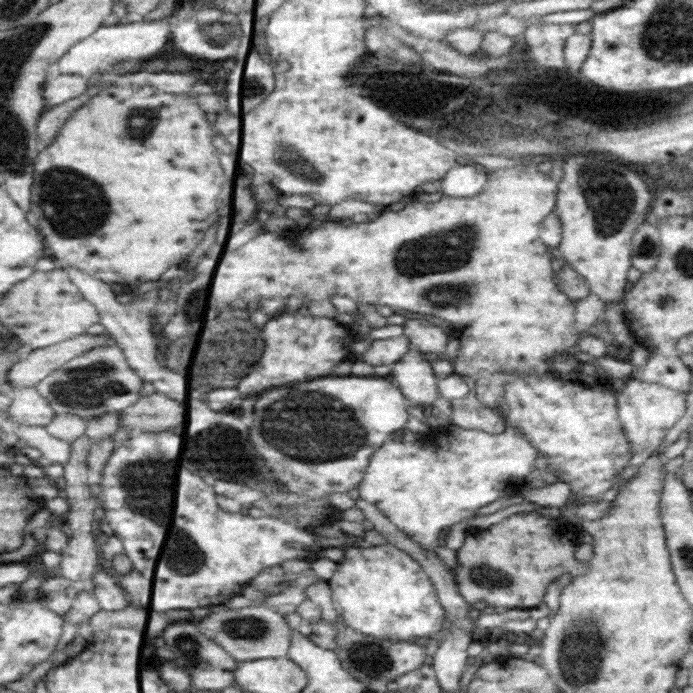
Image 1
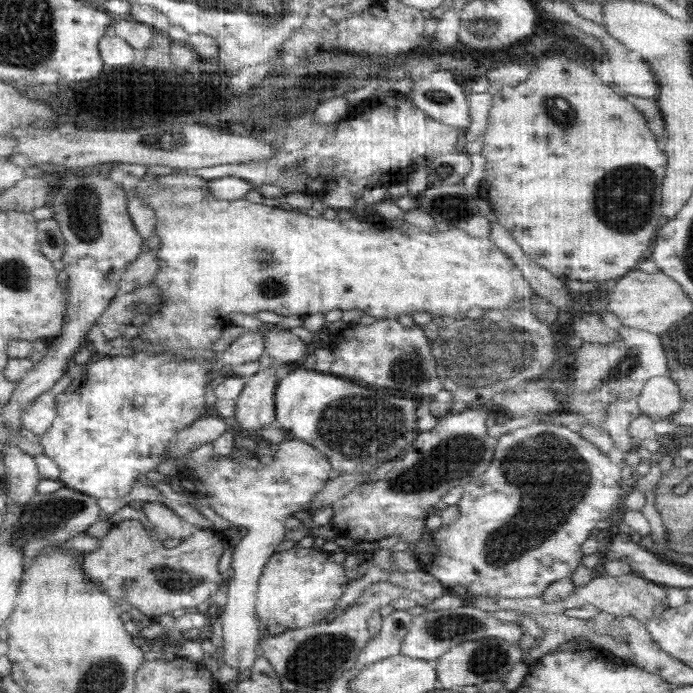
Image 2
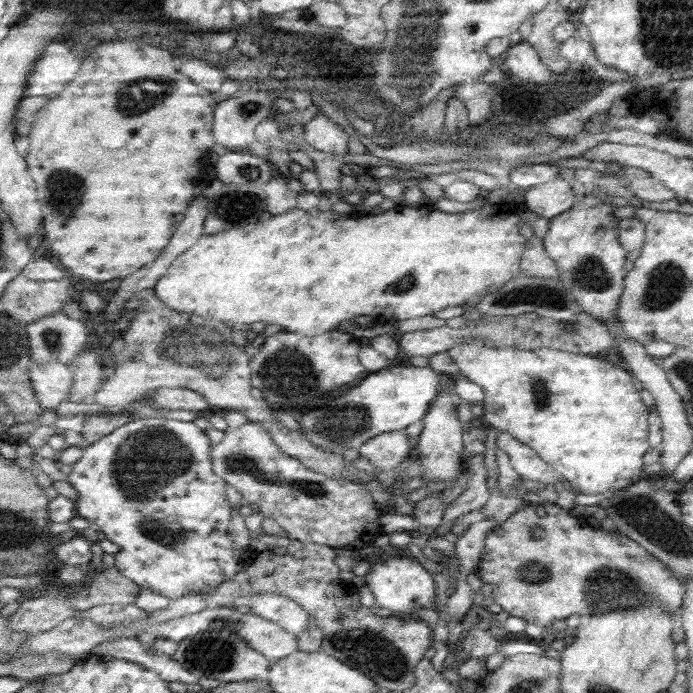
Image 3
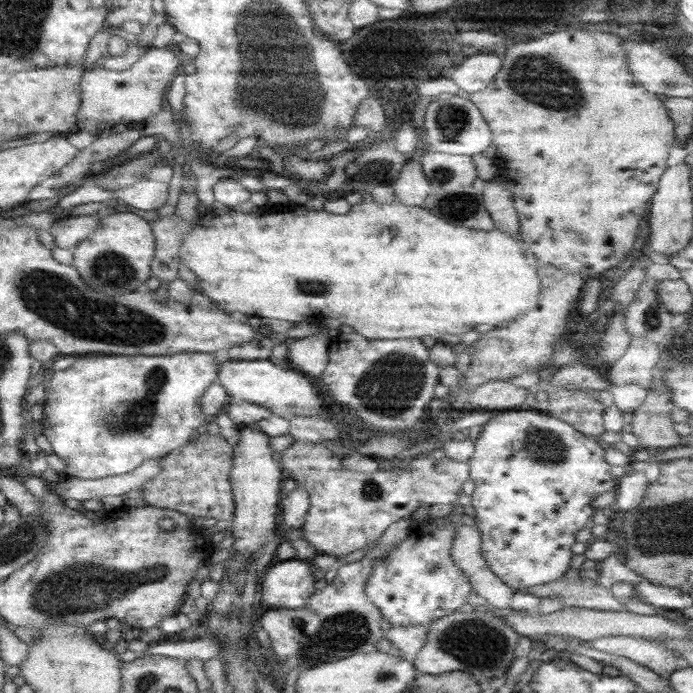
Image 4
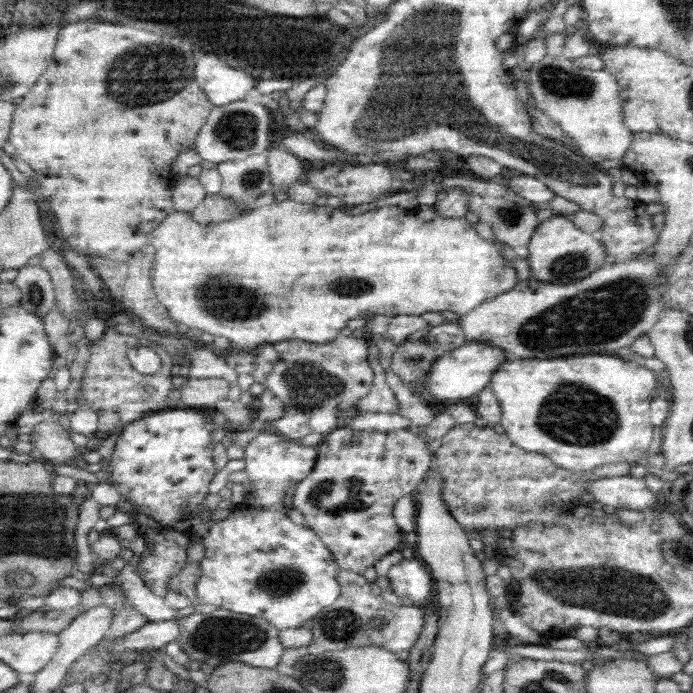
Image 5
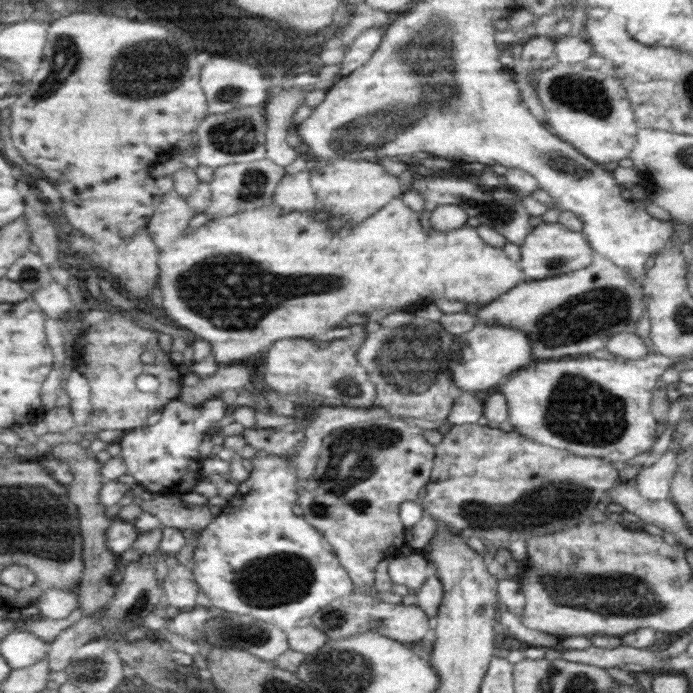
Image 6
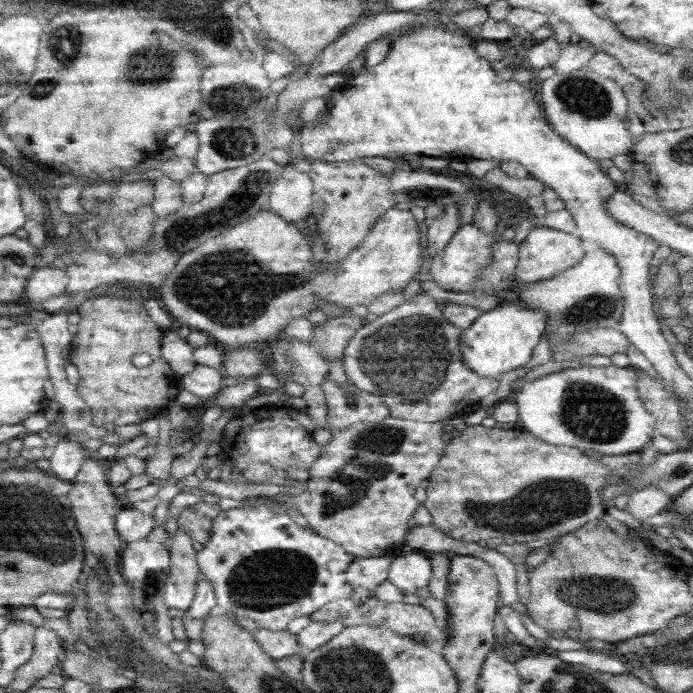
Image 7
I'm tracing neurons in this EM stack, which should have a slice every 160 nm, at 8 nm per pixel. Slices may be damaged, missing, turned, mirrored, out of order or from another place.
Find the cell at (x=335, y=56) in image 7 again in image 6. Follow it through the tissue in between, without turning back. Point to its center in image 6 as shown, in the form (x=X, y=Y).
(x=366, y=18)

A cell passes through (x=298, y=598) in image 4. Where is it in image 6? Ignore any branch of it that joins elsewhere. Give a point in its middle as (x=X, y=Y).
(x=414, y=571)

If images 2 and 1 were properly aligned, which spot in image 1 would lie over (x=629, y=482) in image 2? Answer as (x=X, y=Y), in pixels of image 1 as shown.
(x=72, y=483)

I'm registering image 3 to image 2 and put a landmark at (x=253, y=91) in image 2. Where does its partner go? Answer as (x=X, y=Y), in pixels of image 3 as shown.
(x=439, y=91)

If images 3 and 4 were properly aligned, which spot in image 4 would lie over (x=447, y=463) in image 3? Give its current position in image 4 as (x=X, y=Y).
(x=245, y=463)

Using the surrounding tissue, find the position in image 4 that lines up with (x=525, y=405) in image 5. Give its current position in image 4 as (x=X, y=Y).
(x=167, y=405)

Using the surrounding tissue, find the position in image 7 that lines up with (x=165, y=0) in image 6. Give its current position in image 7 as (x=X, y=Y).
(x=165, y=0)

